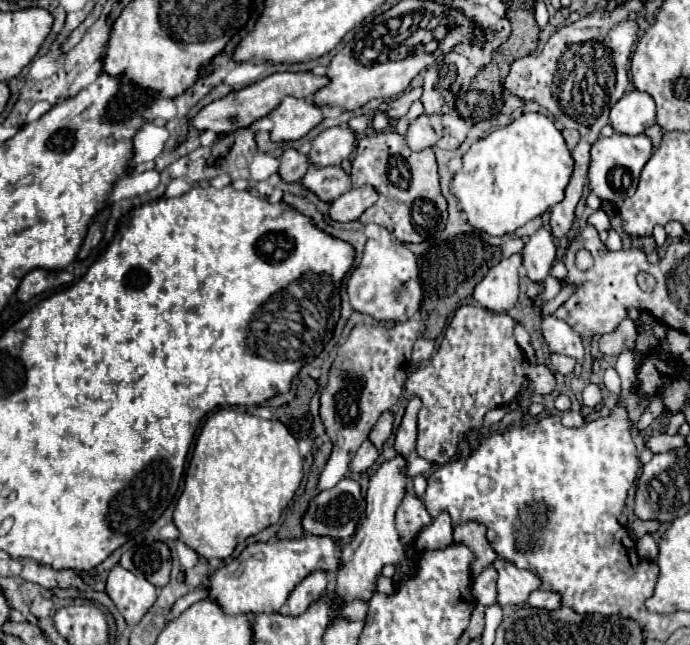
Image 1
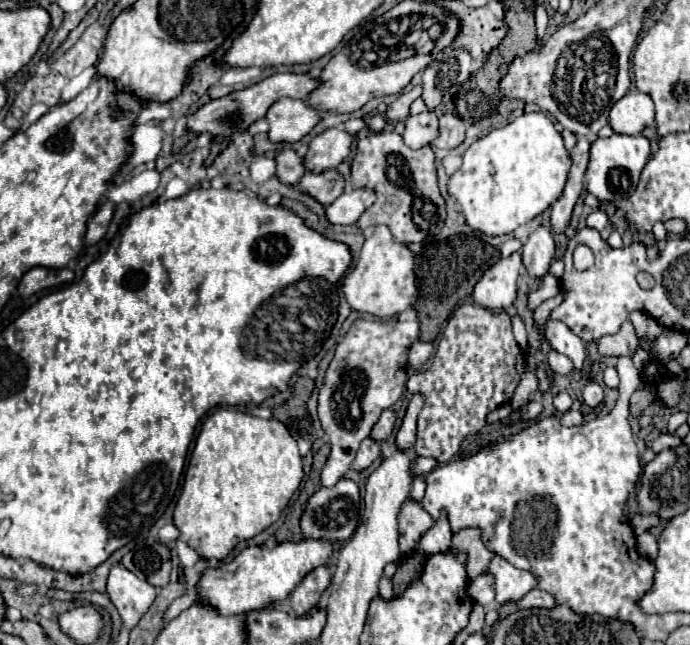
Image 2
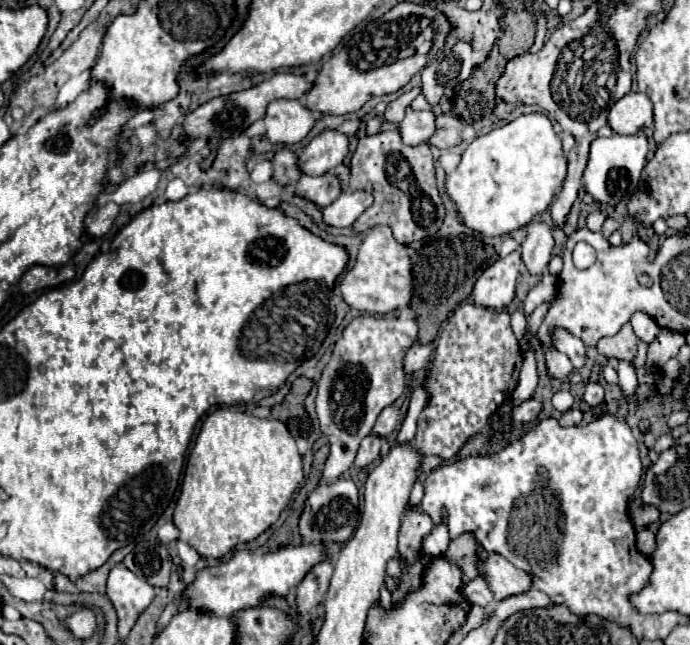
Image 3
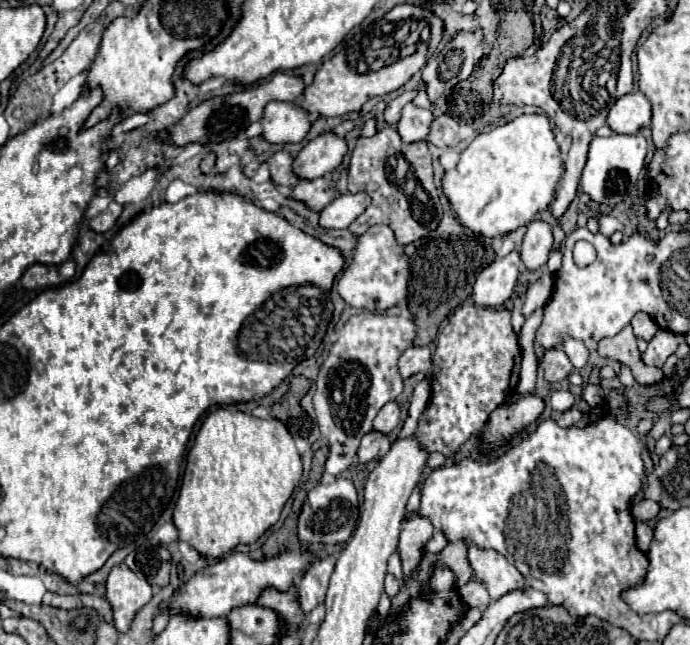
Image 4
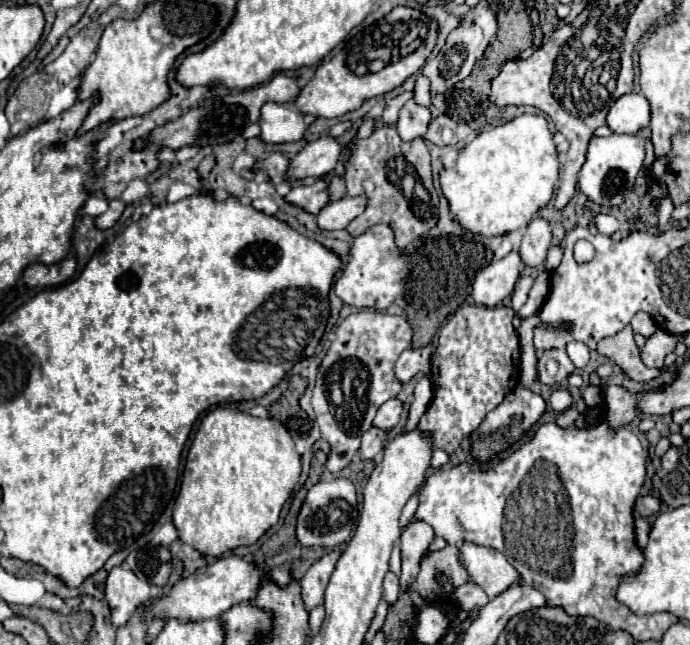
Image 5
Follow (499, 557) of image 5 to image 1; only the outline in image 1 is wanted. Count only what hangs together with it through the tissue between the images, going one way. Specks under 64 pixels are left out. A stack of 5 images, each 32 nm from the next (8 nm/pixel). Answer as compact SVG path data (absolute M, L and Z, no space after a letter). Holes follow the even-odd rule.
M494 560L492 566L498 570L498 604L502 608L522 606L528 596L542 586L542 580L528 570L520 570L510 562Z

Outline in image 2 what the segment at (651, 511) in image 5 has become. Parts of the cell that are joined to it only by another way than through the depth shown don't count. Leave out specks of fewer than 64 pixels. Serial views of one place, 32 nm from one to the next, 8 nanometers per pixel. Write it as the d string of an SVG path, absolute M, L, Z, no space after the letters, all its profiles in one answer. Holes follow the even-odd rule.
M636 514L636 516L632 518L632 522L630 522L630 526L632 526L632 530L634 530L634 536L640 536L642 532L648 532L650 528L654 528L654 526L658 526L658 524L660 524L658 516L640 516L640 514Z

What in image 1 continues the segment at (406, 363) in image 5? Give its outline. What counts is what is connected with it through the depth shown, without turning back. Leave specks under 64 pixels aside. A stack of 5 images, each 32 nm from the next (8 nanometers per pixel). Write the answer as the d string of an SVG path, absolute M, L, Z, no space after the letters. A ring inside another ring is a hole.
M418 338L416 344L414 344L414 350L412 350L412 362L414 364L424 364L432 358L434 354L434 348L436 348L436 342L430 340L430 338Z

